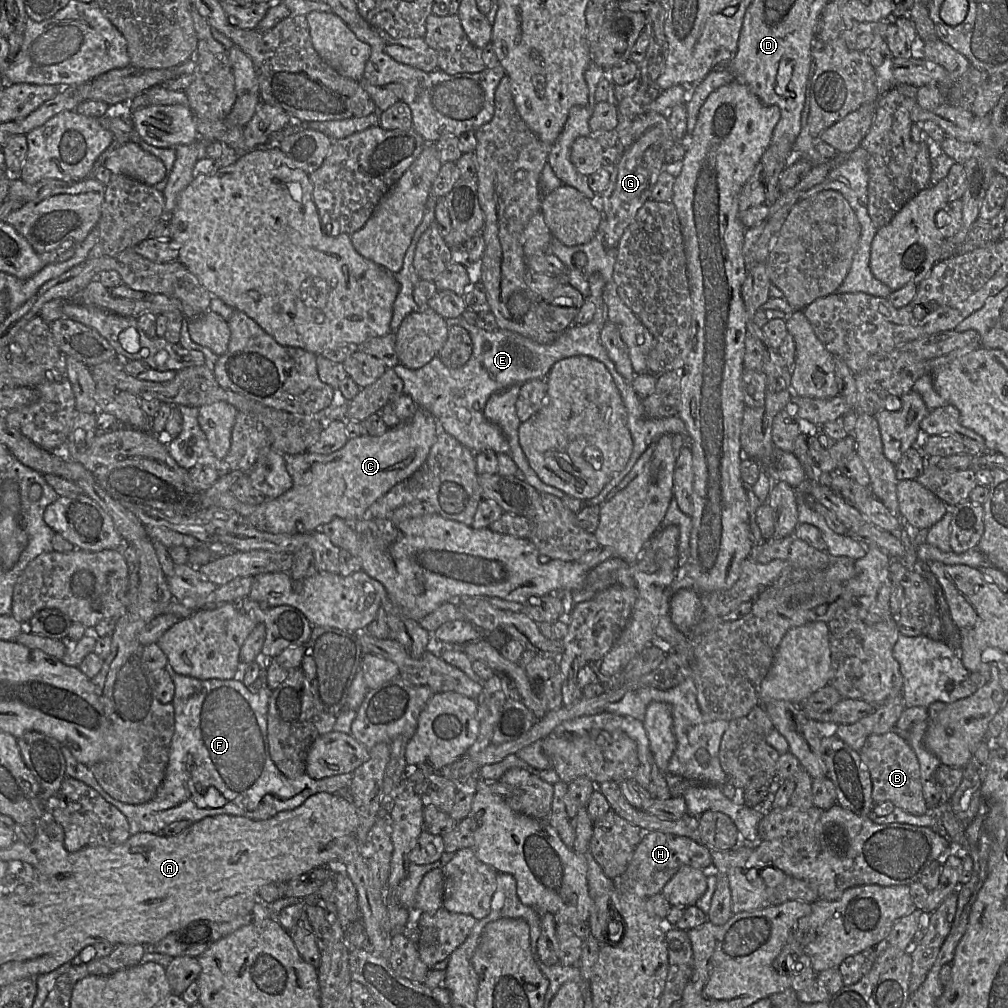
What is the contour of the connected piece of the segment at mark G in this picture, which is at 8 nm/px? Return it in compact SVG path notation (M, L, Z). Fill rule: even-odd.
M649 112L637 116L629 127L618 134L618 154L609 184L600 194L606 231L603 245L606 249L617 248L625 229L634 220L639 209L648 201L662 170L666 153L676 144L667 116Z

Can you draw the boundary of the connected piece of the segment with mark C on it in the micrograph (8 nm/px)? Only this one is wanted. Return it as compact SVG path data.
M418 408L410 421L389 428L380 436L360 435L349 439L341 449L329 455L304 452L285 456L286 469L293 481L291 489L277 498L266 498L248 517L248 523L259 531L287 535L315 532L334 518L355 524L367 516L368 509L374 502L411 477L424 464L439 432L434 416L427 410Z

